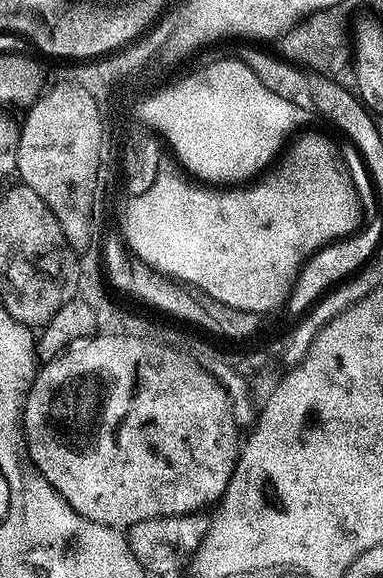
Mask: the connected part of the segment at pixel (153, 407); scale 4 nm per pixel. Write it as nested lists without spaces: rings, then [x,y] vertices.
[[[97,333],[90,338],[74,340],[63,354],[54,360],[43,363],[37,369],[36,378],[28,398],[24,402],[24,439],[28,442],[28,454],[32,463],[46,476],[48,483],[60,493],[86,520],[94,520],[98,524],[106,524],[117,528],[127,528],[138,524],[138,520],[151,518],[174,518],[177,514],[194,514],[203,511],[203,506],[211,507],[219,503],[226,488],[230,484],[230,476],[236,467],[236,459],[240,456],[242,430],[236,427],[236,418],[232,415],[233,399],[229,398],[219,382],[210,372],[204,371],[194,361],[181,354],[177,349],[160,342],[147,342],[143,336],[124,335],[110,336]]]

